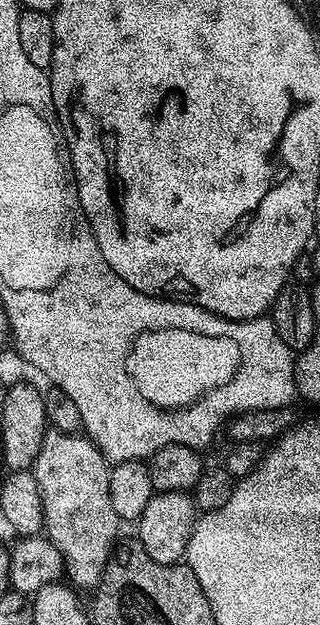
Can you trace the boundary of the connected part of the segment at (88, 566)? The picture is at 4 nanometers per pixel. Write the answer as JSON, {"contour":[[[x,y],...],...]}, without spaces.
{"contour":[[[51,428],[43,436],[33,473],[41,492],[43,530],[63,557],[66,581],[80,591],[98,587],[121,527],[117,512],[113,512],[113,500],[109,500],[111,472],[107,459],[82,433]]]}

